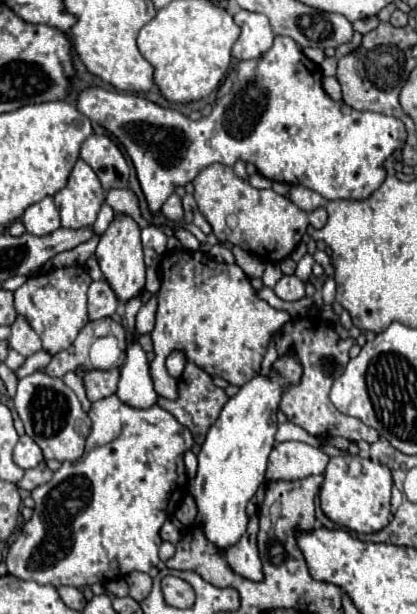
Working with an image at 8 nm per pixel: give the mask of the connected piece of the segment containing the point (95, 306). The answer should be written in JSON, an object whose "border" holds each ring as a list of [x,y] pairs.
{"border":[[[101,280],[89,286],[89,320],[101,320],[113,316],[117,308],[117,296],[111,286]]]}

